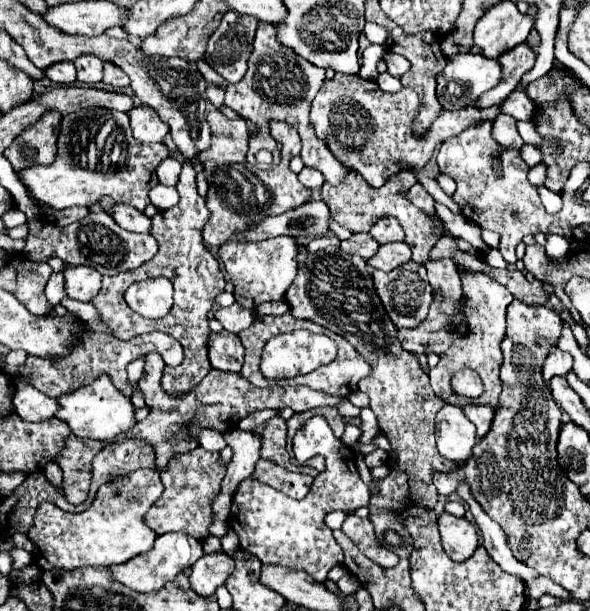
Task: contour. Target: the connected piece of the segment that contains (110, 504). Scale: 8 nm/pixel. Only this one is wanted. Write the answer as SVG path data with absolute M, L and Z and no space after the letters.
M138 469L104 483L98 489L92 507L84 513L66 513L54 503L38 505L34 527L28 531L28 537L34 543L34 563L42 571L70 571L86 565L108 567L126 563L128 559L150 551L158 535L144 523L144 515L162 493L160 475L152 469Z

